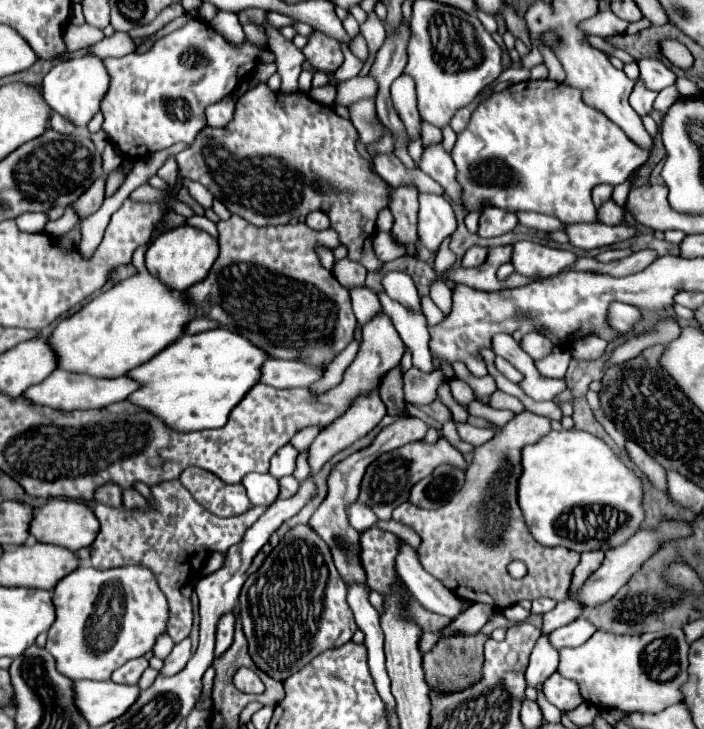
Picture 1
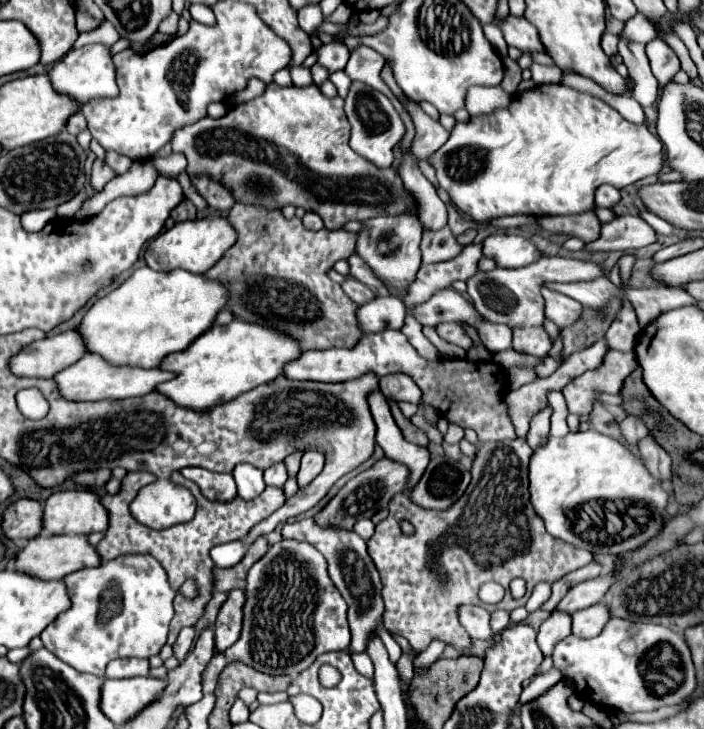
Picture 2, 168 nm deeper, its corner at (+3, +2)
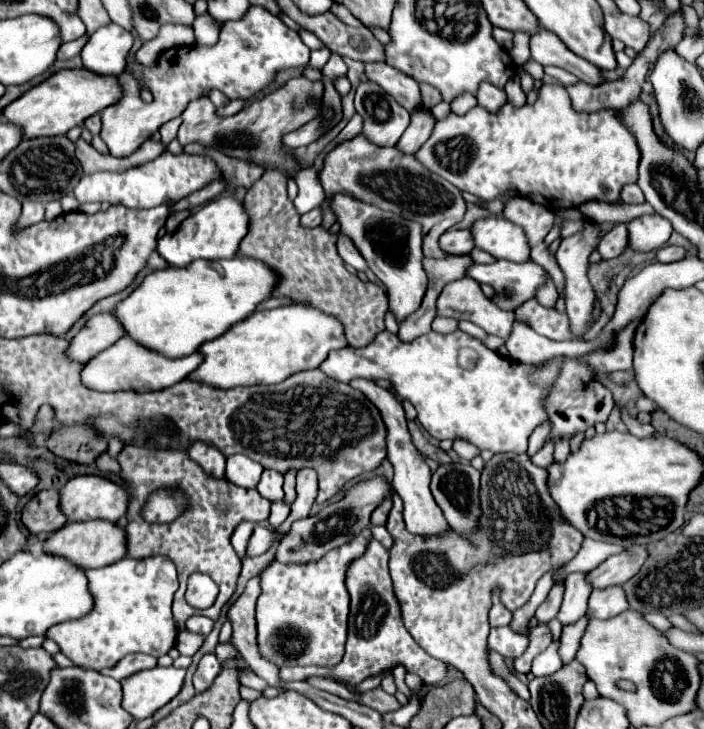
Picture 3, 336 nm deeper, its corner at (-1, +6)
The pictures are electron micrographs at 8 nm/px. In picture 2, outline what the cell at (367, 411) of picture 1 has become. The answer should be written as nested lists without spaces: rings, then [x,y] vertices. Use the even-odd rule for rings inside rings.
[[[306,450],[302,456],[302,466],[298,472],[298,486],[306,486],[308,482],[312,482],[320,470],[324,466],[324,452],[320,450]]]

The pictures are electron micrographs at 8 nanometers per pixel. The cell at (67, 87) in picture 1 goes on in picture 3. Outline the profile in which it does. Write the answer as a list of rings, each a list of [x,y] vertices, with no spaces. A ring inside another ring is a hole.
[[[110,22],[98,28],[82,48],[84,66],[96,74],[122,74],[134,36],[122,26]]]

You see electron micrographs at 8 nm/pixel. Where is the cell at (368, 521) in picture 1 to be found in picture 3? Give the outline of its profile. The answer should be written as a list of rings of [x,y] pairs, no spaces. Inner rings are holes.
[[[370,526],[370,528],[372,528],[374,538],[376,538],[382,546],[386,546],[386,548],[390,548],[390,546],[392,546],[392,536],[388,534],[388,530],[386,530],[384,526]]]

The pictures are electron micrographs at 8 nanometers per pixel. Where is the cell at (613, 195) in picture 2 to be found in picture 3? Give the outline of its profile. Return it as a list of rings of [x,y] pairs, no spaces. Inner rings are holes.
[[[626,184],[626,186],[622,188],[620,198],[622,198],[624,202],[630,202],[630,204],[642,204],[642,202],[644,202],[644,194],[642,194],[642,190],[638,188],[638,184]]]

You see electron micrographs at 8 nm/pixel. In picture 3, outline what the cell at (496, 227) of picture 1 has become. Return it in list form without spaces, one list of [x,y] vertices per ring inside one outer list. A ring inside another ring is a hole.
[[[448,230],[440,236],[440,248],[446,254],[456,254],[456,256],[468,256],[474,248],[472,244],[472,234],[468,230]]]

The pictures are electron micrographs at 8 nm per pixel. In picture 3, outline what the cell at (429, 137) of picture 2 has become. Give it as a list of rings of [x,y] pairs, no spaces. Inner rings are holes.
[[[386,62],[366,64],[364,72],[366,72],[368,80],[376,82],[378,86],[382,86],[408,112],[412,112],[418,106],[422,106],[418,82],[414,78],[408,78],[408,74],[404,74],[404,72],[400,72],[400,70],[392,68],[392,66],[388,66]]]

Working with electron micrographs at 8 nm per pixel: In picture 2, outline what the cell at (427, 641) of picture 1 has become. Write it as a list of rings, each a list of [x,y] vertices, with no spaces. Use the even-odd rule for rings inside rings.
[[[403,653],[396,664],[400,678],[404,680],[404,682],[409,683],[414,677],[413,661],[415,658],[413,655]]]

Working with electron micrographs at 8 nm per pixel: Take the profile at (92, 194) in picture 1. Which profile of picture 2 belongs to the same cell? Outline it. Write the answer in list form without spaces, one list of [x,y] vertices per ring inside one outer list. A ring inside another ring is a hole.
[[[96,160],[92,166],[92,172],[90,172],[90,186],[96,192],[100,192],[106,186],[106,182],[110,182],[112,178],[114,178],[114,172],[102,160]]]

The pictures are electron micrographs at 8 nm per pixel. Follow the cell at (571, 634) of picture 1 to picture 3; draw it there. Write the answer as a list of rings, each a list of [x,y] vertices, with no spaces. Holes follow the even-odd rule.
[[[608,586],[608,590],[592,590],[588,602],[588,616],[590,618],[614,618],[620,612],[628,610],[628,602],[624,598],[622,586]]]

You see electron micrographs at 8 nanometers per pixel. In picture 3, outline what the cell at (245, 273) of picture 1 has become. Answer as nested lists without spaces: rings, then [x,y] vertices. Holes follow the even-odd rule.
[[[266,170],[266,174],[254,182],[244,198],[244,208],[250,216],[248,236],[242,240],[238,256],[258,258],[272,266],[280,274],[280,284],[274,296],[290,296],[300,304],[314,306],[326,314],[336,316],[346,330],[346,338],[352,348],[364,348],[384,326],[388,310],[386,292],[370,282],[362,282],[358,276],[346,270],[344,260],[336,250],[336,236],[318,228],[304,228],[294,202],[286,190],[288,176],[278,170]]]

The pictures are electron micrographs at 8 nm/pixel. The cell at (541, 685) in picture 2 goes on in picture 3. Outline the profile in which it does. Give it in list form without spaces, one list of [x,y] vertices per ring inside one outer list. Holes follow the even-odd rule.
[[[584,614],[584,618],[580,618],[580,622],[576,624],[570,624],[570,626],[564,626],[562,630],[562,636],[560,636],[560,656],[566,662],[574,660],[576,656],[576,650],[580,648],[580,638],[586,630],[586,624],[588,624],[588,614]]]

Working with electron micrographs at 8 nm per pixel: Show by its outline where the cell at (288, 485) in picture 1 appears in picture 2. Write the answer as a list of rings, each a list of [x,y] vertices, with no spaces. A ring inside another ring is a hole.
[[[128,472],[128,476],[122,480],[122,490],[116,496],[104,494],[100,498],[100,502],[104,504],[104,508],[110,514],[108,516],[110,522],[108,522],[108,530],[104,532],[104,538],[96,546],[96,552],[100,552],[102,562],[118,558],[118,556],[124,556],[124,554],[150,554],[162,564],[162,568],[168,574],[168,582],[170,582],[172,590],[176,592],[176,598],[174,598],[176,614],[174,614],[174,618],[170,622],[170,634],[168,634],[168,644],[174,644],[176,636],[178,636],[178,632],[182,628],[196,624],[196,620],[204,612],[206,602],[212,596],[212,568],[214,568],[214,562],[210,560],[210,548],[218,546],[218,544],[226,544],[226,542],[244,538],[254,524],[258,524],[260,520],[268,518],[276,508],[280,508],[286,502],[286,494],[284,494],[282,488],[268,486],[254,500],[242,500],[240,496],[236,496],[232,502],[220,504],[220,502],[206,500],[200,494],[198,486],[194,482],[190,482],[190,480],[186,480],[180,472],[174,472],[170,478],[172,478],[174,484],[186,486],[192,492],[192,496],[196,496],[198,508],[196,508],[194,518],[190,522],[176,524],[176,526],[170,526],[166,530],[152,530],[152,528],[136,522],[136,518],[132,518],[132,514],[130,514],[130,502],[134,500],[134,496],[136,496],[136,492],[140,488],[144,488],[146,484],[156,482],[156,476],[148,474],[148,472]],[[190,578],[196,582],[196,588],[198,588],[196,598],[186,598],[180,592],[182,584],[186,580],[190,580]]]

